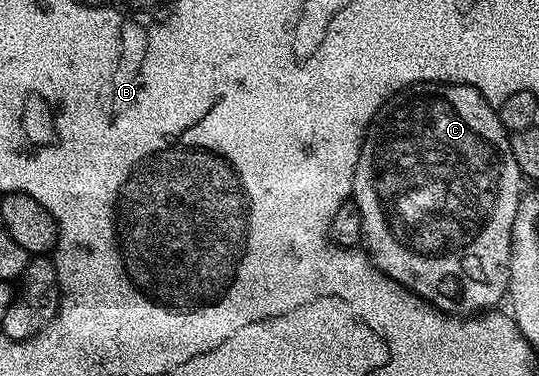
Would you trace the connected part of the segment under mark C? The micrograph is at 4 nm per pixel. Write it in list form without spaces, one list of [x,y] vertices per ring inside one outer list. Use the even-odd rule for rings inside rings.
[[[423,82],[415,86],[410,86],[407,90],[400,90],[398,94],[388,98],[386,102],[377,111],[373,117],[373,123],[370,124],[369,130],[365,133],[365,143],[361,145],[361,155],[359,156],[359,164],[355,168],[355,176],[353,177],[353,193],[352,201],[359,204],[359,216],[363,216],[363,246],[370,258],[373,259],[373,265],[378,266],[388,278],[395,280],[399,284],[403,284],[407,289],[412,290],[425,302],[429,302],[432,306],[436,306],[438,310],[443,310],[447,314],[456,314],[458,316],[469,316],[474,312],[485,312],[490,308],[498,305],[497,301],[506,297],[509,289],[509,257],[511,256],[511,228],[515,224],[515,212],[521,203],[523,193],[523,179],[519,164],[515,164],[515,156],[511,152],[511,144],[509,143],[509,131],[503,128],[503,124],[499,120],[497,111],[486,98],[475,88],[464,86],[463,84],[451,84],[450,82]]]

